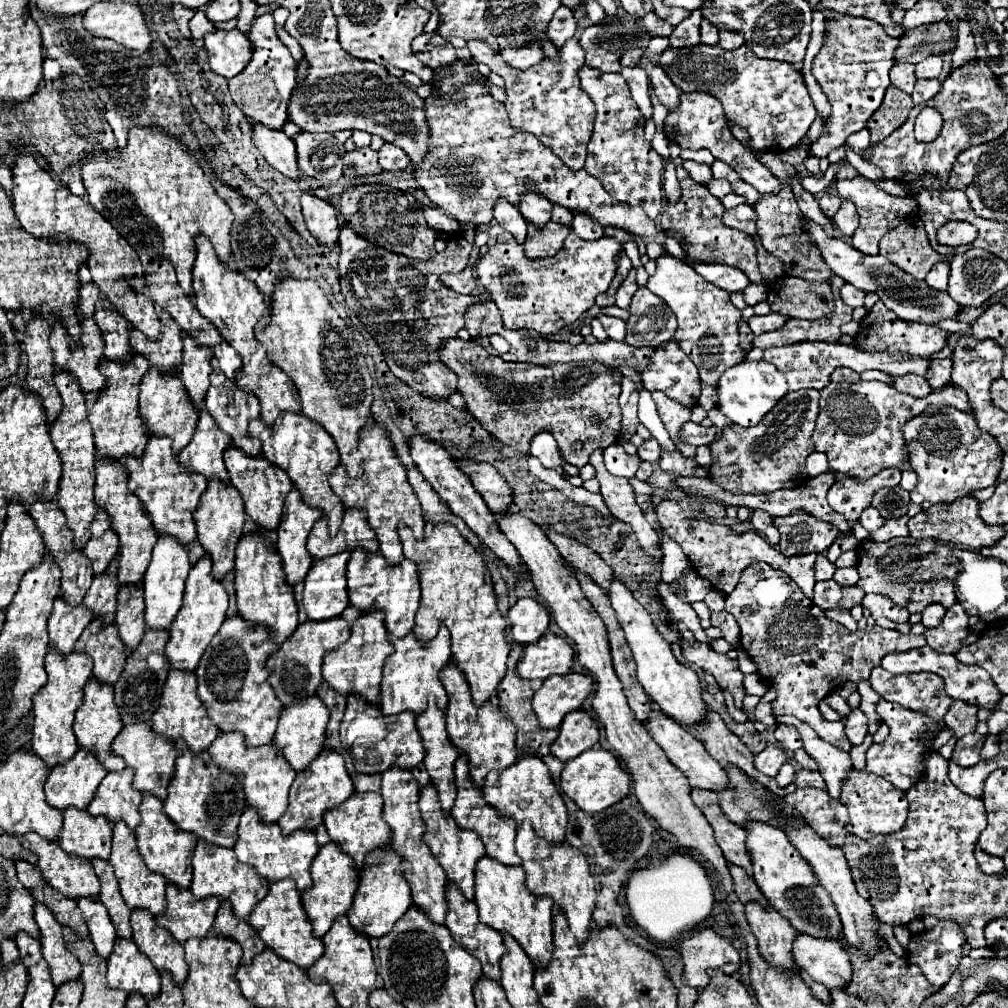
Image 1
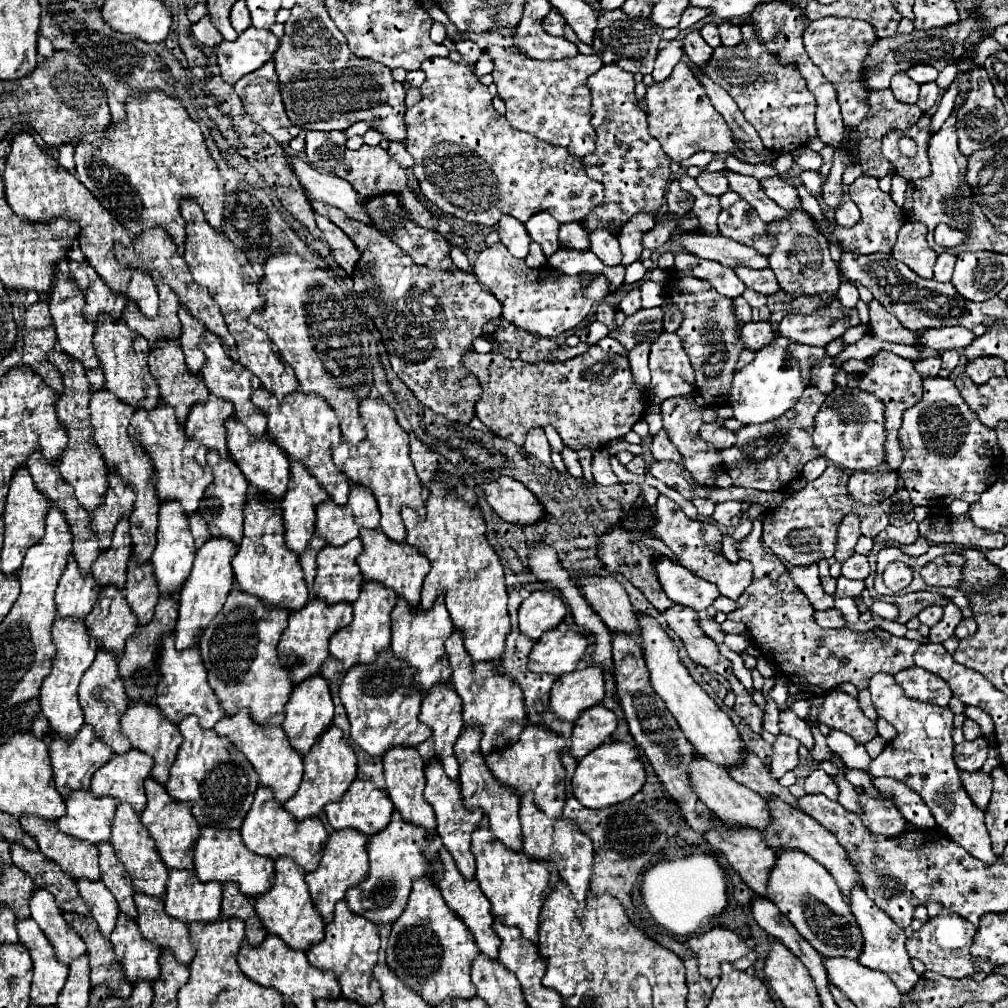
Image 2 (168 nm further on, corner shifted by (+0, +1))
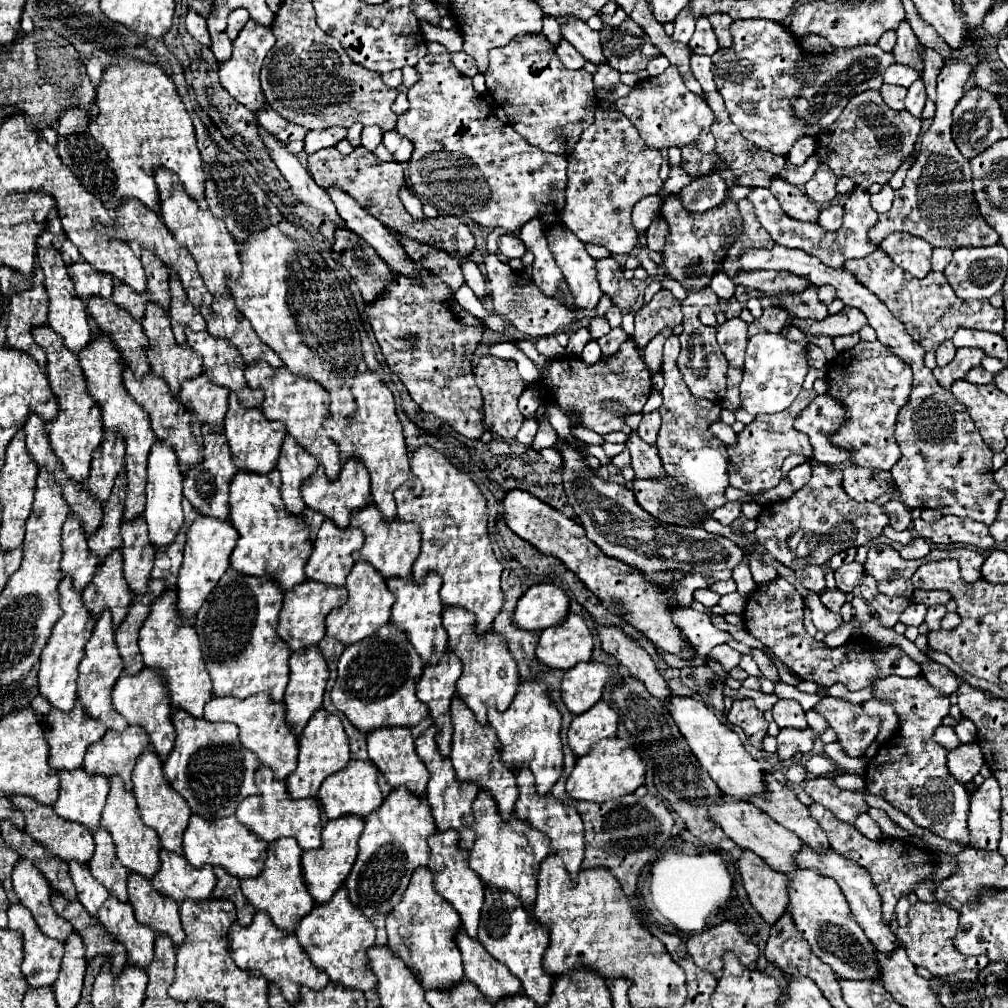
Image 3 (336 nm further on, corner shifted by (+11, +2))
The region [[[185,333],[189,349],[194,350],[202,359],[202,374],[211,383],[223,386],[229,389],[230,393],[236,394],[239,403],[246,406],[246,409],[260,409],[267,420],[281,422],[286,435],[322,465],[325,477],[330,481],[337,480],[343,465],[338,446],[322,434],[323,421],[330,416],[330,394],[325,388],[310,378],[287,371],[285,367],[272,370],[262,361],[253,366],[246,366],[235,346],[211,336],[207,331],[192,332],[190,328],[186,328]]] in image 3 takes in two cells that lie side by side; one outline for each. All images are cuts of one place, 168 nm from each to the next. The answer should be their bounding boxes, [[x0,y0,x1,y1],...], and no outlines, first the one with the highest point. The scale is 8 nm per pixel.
[[185,328,264,409],[244,362,342,481]]

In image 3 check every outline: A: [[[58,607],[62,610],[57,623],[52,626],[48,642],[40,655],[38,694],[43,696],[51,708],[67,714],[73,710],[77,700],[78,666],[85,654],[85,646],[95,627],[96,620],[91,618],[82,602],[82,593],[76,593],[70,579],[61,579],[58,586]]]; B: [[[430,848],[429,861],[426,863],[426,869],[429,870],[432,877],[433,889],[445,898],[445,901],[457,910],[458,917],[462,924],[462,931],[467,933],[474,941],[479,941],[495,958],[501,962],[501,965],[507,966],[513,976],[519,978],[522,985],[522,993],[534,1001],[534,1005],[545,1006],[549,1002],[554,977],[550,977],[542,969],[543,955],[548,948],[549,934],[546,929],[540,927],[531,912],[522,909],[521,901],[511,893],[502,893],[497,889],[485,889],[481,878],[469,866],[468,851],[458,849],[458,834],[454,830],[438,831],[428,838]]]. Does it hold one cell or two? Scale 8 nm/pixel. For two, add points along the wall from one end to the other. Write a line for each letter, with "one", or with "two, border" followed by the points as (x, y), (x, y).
A: one
B: two, border (486, 889), (483, 892), (483, 901), (477, 926), (478, 940)

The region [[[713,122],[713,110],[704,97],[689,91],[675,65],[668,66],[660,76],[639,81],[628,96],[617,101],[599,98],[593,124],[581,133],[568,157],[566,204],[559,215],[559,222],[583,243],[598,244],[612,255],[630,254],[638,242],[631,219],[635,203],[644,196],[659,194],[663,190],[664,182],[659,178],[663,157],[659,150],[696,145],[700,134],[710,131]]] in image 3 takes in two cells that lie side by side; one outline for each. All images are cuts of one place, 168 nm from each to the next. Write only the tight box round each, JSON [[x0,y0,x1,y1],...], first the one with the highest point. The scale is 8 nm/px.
[[615,65,715,151],[559,98,664,255]]

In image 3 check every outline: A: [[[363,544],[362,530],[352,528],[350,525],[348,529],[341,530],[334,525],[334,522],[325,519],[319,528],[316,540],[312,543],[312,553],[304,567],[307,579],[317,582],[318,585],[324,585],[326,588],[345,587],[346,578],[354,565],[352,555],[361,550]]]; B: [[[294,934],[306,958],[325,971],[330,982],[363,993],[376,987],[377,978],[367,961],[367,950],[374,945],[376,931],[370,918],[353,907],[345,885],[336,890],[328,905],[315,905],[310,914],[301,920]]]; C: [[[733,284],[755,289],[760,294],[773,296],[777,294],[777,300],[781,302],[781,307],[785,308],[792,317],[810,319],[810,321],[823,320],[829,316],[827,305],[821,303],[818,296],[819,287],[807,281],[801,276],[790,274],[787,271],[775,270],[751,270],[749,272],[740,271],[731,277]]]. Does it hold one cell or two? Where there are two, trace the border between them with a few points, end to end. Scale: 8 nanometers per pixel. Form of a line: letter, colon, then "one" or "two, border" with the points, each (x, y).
A: one
B: one
C: two, border (810, 283), (799, 290), (787, 289), (776, 293)

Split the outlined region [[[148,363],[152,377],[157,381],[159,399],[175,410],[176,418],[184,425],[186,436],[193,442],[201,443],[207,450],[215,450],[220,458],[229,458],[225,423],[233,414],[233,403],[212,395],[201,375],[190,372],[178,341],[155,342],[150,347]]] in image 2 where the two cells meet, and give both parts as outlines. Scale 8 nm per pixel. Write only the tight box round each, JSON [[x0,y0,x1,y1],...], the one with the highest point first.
[[148,341,211,424],[183,394,232,458]]

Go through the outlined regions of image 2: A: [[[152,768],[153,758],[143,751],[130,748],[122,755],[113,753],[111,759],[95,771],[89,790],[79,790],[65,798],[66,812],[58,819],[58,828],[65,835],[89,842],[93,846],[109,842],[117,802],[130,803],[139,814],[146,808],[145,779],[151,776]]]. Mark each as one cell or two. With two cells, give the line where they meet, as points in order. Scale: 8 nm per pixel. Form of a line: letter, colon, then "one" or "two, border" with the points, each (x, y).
A: two, border (88, 790), (97, 795), (110, 795), (117, 801)

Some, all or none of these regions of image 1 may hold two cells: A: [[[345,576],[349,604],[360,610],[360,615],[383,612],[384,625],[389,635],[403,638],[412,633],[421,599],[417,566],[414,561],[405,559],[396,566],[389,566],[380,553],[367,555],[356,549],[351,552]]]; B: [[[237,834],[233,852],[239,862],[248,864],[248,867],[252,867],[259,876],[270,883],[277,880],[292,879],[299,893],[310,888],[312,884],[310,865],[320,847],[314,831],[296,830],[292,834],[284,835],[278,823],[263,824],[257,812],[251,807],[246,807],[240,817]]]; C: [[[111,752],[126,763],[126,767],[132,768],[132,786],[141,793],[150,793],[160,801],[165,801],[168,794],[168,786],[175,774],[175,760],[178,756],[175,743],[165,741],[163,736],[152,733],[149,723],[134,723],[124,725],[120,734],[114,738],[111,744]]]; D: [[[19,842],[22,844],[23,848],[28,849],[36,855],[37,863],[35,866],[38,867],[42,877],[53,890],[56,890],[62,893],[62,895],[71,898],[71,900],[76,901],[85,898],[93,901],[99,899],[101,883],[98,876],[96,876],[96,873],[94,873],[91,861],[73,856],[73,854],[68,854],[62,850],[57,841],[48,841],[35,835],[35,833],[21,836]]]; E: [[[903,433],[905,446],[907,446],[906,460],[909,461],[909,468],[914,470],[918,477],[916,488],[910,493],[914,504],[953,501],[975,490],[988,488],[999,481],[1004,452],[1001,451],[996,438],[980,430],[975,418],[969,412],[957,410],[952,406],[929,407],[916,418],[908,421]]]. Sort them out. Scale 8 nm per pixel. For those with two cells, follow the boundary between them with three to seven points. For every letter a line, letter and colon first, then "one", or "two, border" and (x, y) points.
A: one
B: one
C: one
D: one
E: one

